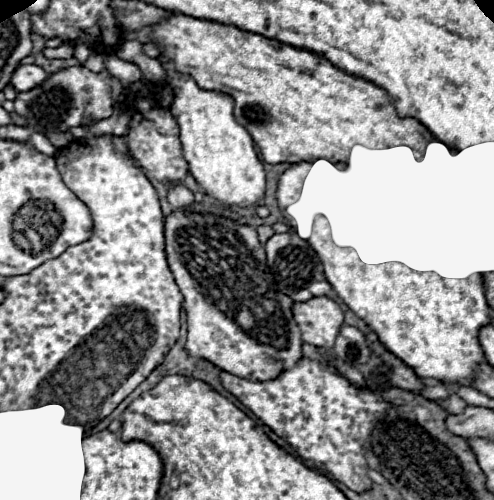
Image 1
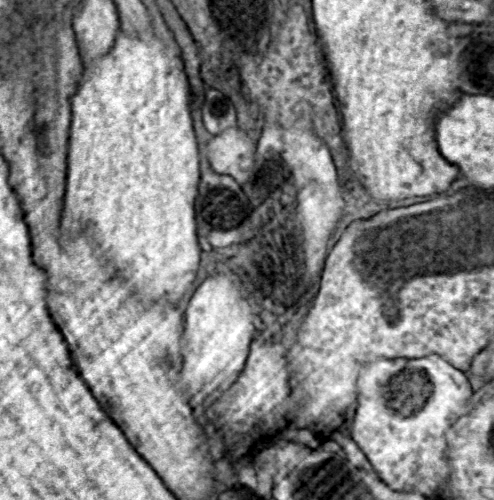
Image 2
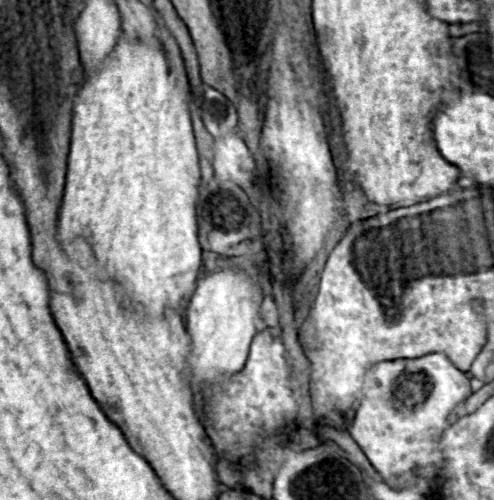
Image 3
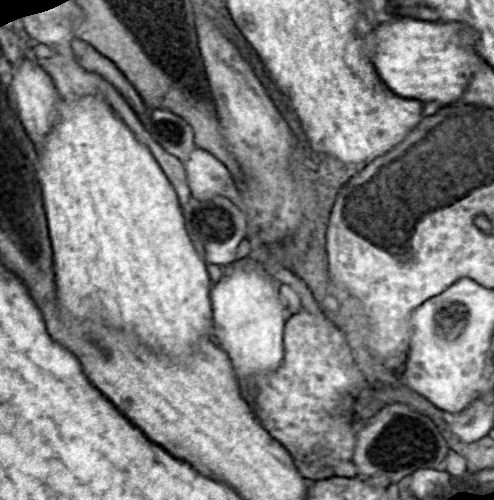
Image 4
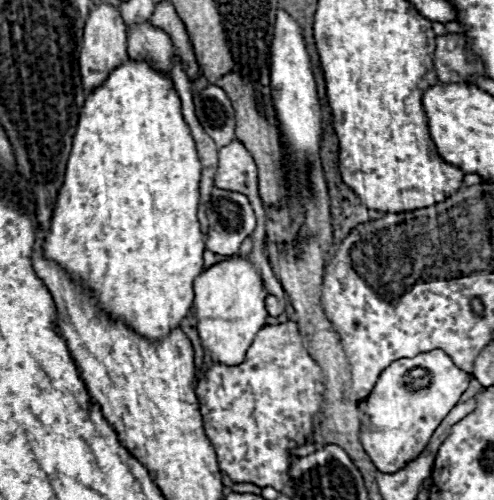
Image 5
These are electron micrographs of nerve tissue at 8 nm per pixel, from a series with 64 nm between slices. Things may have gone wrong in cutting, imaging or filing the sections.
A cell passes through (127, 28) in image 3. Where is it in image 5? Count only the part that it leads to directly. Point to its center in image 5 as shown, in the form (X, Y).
(145, 42)

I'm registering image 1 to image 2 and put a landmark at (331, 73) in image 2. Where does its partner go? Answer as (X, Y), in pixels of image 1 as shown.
(282, 443)

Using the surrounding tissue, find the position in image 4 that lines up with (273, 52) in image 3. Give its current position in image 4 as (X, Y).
(203, 55)

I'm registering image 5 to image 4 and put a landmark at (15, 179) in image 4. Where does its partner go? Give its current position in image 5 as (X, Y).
(54, 103)

